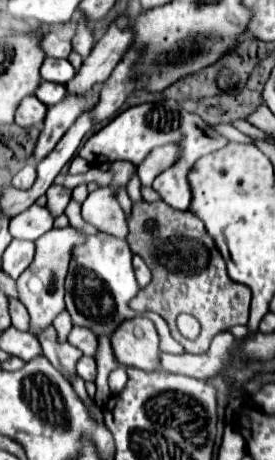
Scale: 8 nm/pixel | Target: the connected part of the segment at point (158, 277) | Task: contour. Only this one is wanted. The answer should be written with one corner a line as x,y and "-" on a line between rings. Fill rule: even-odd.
141,201
133,205
133,213
127,223
127,243
131,251
139,253
147,267
153,271
153,281
131,301
131,309
139,313
159,313
169,323
173,339
185,347
185,353
205,353
217,333
229,331
235,325
247,325
251,291
249,287
231,281
227,275
225,259
207,233
203,221
195,213
177,211
163,201
-
179,313
191,313
199,319
201,335
197,341
189,341
179,333
175,325

